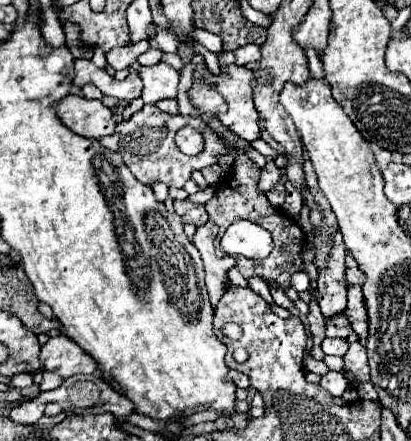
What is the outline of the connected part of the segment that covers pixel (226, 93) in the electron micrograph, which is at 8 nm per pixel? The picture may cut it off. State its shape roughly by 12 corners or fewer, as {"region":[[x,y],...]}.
{"region":[[231,65],[205,83],[229,105],[217,119],[245,141],[259,139],[247,67]]}

